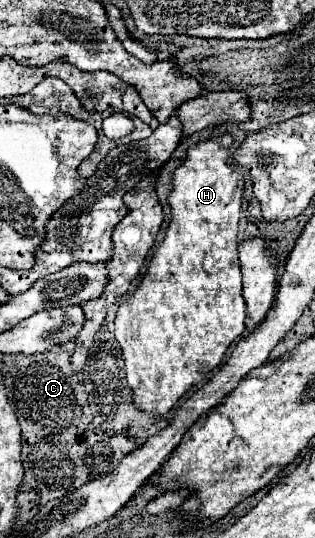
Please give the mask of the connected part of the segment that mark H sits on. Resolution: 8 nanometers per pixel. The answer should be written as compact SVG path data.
M222 134L202 140L186 152L184 162L172 176L172 192L168 196L172 220L164 242L148 262L146 274L136 292L120 304L114 320L116 340L120 342L126 362L126 380L132 388L134 404L144 412L166 416L178 398L204 380L208 372L222 362L228 346L246 332L246 306L242 300L238 264L238 216L244 172L230 162L228 152L232 144L234 136Z

